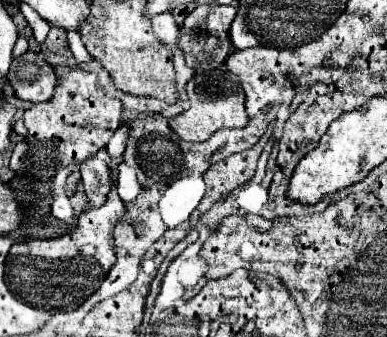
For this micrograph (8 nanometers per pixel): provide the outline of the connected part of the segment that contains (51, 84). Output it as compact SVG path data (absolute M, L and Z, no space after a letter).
M24 53L12 59L8 81L14 87L14 93L26 93L26 101L42 103L54 95L58 77L54 69L38 53Z

